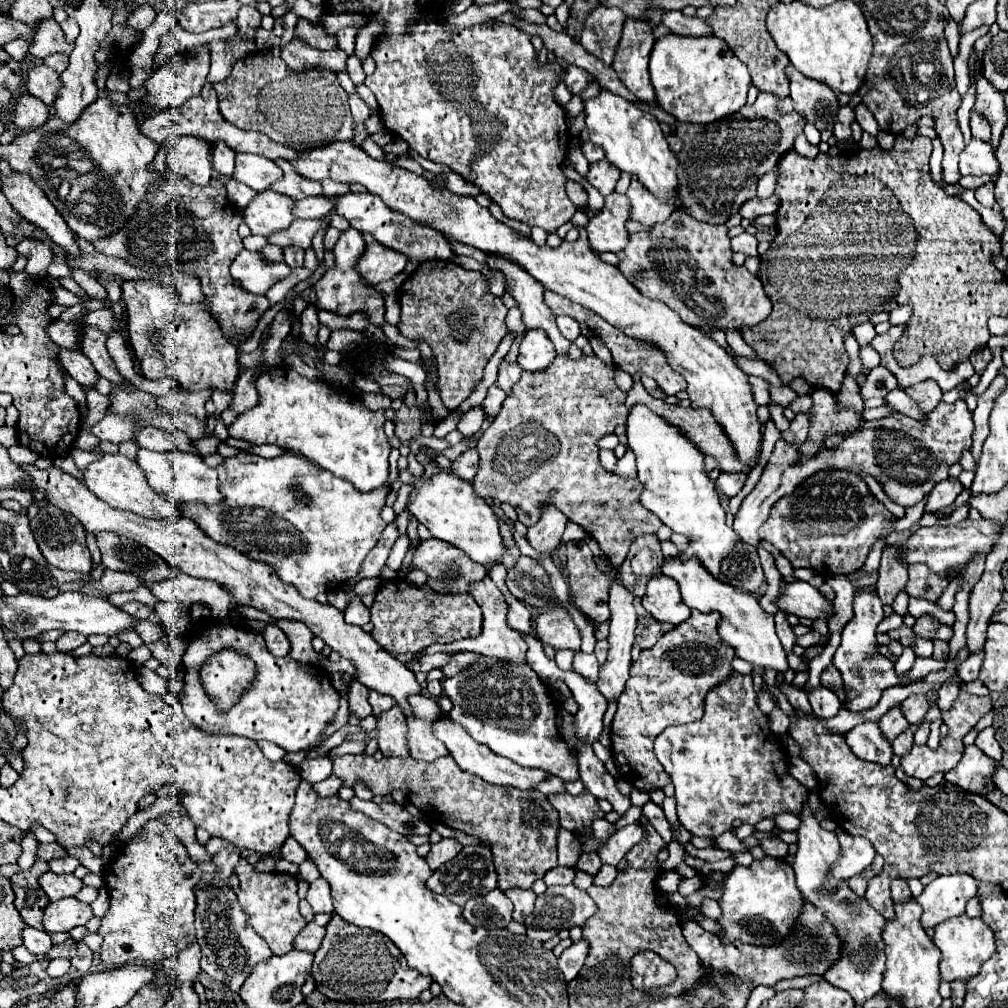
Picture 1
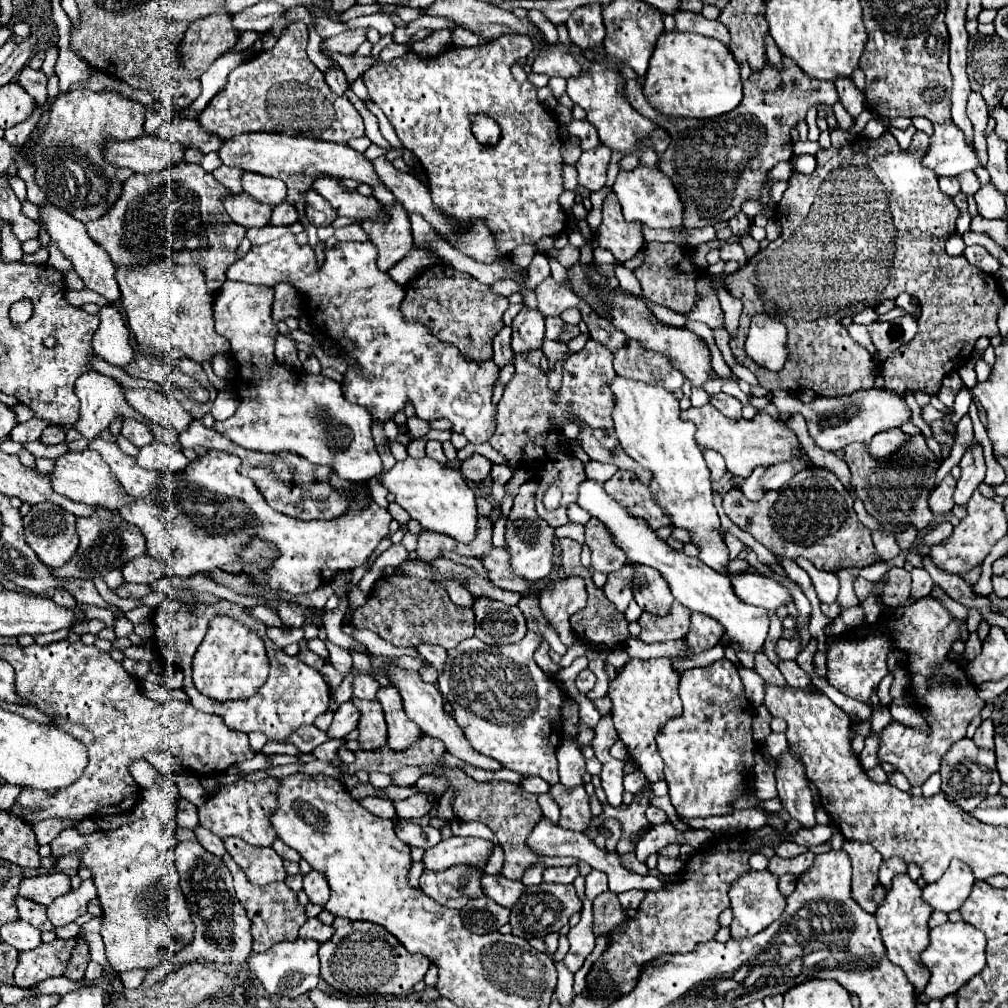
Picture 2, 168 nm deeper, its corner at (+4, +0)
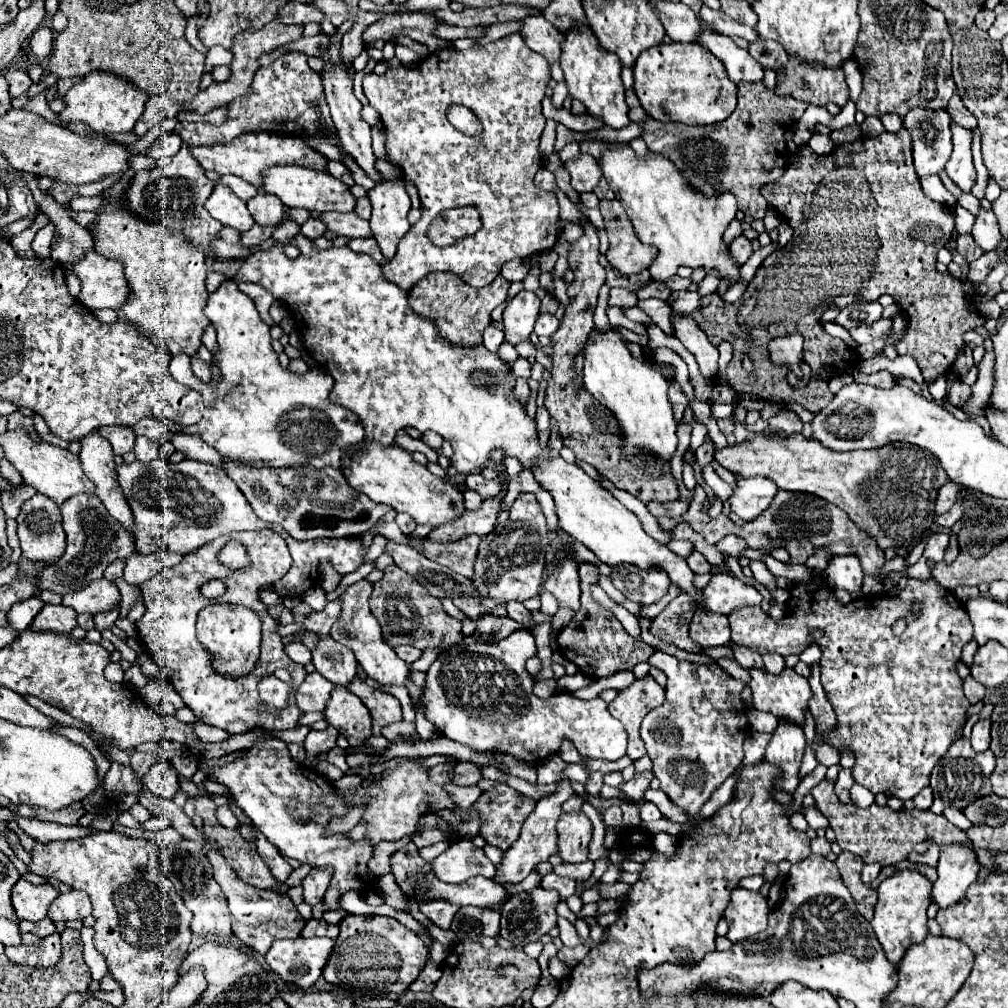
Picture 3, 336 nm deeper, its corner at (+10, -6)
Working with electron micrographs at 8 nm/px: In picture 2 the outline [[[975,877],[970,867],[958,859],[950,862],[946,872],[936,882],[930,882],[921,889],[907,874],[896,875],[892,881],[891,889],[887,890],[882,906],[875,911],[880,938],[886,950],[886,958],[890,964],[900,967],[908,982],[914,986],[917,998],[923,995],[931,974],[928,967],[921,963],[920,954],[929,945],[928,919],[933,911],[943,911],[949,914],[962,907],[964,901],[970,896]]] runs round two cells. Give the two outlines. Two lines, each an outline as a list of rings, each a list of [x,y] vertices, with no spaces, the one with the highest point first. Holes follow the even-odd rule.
[[[953,859],[938,881],[930,882],[921,889],[921,897],[931,910],[949,914],[962,907],[970,896],[974,882],[970,867],[963,861]]]
[[[907,874],[896,875],[891,889],[886,892],[884,904],[878,906],[878,910],[875,911],[875,919],[887,960],[890,964],[901,968],[908,982],[914,986],[914,994],[919,999],[931,977],[928,967],[921,963],[920,954],[929,945],[928,919],[933,910],[922,900],[921,887],[916,883]]]

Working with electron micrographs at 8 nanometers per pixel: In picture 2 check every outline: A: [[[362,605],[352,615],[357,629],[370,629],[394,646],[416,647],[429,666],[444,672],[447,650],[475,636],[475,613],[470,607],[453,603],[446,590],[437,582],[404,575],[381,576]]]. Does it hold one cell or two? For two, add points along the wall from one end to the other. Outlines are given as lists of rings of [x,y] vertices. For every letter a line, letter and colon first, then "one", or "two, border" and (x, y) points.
A: two, border (417, 648), (422, 643), (430, 643), (447, 649)

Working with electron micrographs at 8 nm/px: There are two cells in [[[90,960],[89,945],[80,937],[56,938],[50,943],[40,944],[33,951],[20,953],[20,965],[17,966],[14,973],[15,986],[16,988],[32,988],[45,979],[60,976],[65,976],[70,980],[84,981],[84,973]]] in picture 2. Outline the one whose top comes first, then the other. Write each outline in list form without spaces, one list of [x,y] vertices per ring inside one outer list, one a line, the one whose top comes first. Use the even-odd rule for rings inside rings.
[[[78,937],[56,938],[33,951],[21,952],[20,965],[14,973],[16,988],[32,988],[45,979],[65,976],[76,946]]]
[[[78,937],[78,946],[76,946],[73,955],[71,955],[71,961],[65,972],[65,977],[70,980],[84,981],[84,973],[90,960],[89,945]]]

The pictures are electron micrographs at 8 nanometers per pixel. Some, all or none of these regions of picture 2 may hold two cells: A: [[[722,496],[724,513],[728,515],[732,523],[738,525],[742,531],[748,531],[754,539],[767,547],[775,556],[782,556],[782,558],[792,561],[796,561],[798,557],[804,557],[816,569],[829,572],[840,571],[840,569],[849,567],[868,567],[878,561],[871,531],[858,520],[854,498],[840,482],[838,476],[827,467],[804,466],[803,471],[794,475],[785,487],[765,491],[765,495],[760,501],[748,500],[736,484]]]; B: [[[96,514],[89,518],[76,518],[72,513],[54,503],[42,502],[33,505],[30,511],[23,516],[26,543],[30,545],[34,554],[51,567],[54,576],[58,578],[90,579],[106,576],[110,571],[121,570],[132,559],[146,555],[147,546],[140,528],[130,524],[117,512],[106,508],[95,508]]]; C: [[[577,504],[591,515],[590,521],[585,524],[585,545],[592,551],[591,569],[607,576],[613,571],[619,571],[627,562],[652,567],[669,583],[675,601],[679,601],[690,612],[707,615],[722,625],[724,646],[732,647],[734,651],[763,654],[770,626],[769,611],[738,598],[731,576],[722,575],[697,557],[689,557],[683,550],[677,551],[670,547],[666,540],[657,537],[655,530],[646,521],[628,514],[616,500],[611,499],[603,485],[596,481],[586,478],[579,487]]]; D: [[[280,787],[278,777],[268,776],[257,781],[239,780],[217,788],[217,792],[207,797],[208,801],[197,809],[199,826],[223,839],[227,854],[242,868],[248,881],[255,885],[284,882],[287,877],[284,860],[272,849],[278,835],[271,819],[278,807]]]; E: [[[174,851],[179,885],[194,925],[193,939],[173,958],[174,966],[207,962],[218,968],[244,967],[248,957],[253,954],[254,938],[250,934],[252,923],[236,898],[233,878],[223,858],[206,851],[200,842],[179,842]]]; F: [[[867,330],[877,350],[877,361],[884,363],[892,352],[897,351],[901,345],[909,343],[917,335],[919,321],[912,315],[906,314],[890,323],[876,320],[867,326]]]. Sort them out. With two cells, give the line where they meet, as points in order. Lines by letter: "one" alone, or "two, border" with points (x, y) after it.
A: one
B: two, border (77, 518), (75, 530), (79, 544), (72, 557), (64, 565), (52, 569)
C: two, border (591, 518), (597, 518), (605, 525), (613, 540), (625, 554), (627, 561)
D: two, border (223, 840), (229, 836), (237, 836), (256, 846), (271, 847)
E: one
F: one

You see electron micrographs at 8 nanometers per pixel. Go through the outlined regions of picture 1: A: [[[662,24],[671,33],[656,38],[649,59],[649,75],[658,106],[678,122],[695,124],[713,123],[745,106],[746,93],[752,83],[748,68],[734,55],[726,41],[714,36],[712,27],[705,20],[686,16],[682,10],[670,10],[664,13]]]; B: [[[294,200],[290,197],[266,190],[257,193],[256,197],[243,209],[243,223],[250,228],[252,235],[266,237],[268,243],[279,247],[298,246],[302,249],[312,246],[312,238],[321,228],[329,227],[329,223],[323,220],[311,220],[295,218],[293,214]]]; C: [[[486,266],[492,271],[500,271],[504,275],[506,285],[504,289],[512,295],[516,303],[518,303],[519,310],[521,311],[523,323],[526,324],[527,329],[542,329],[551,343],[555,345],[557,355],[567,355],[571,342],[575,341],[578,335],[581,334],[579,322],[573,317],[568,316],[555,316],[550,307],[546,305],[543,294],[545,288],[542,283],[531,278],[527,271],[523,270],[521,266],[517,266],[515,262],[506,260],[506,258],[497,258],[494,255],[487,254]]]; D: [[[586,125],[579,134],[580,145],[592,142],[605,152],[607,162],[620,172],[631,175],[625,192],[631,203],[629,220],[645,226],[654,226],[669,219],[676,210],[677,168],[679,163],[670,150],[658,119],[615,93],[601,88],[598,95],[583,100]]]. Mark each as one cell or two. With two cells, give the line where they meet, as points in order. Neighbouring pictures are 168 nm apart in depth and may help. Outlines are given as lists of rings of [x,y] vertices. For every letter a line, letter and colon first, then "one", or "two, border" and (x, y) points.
A: two, border (671, 32), (692, 36), (712, 34)
B: two, border (295, 218), (285, 229), (276, 230), (266, 237)
C: two, border (555, 316), (555, 325), (570, 342)
D: two, border (632, 177), (634, 176), (657, 198), (674, 201)

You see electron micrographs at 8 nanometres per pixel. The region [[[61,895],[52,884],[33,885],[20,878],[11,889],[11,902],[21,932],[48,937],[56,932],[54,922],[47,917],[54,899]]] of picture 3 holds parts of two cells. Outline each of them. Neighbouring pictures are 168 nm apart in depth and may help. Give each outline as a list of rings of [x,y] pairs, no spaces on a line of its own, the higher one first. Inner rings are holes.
[[[20,878],[11,889],[11,902],[17,922],[40,921],[47,917],[54,899],[61,895],[52,884],[33,885]]]
[[[46,917],[40,921],[20,921],[18,922],[21,932],[31,933],[37,935],[39,938],[48,937],[52,933],[56,932],[56,927],[54,922]]]

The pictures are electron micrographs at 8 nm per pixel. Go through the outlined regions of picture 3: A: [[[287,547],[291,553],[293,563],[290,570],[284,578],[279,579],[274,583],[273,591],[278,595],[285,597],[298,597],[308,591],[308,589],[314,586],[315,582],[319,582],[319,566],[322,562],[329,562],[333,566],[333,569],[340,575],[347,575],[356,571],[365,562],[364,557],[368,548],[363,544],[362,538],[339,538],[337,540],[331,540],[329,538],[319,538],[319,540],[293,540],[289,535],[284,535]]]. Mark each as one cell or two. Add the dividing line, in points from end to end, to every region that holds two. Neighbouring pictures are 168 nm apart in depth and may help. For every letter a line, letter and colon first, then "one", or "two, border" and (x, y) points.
A: one

